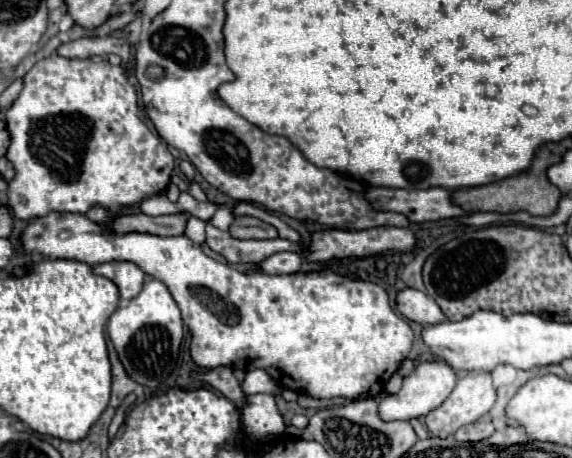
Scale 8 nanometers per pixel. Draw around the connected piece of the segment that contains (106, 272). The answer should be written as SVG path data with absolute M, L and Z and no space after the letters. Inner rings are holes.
M105 262L93 266L93 272L113 280L121 298L135 298L145 282L145 272L133 262Z

